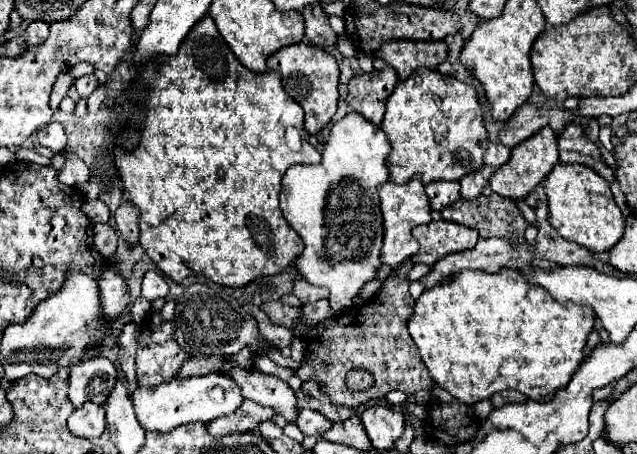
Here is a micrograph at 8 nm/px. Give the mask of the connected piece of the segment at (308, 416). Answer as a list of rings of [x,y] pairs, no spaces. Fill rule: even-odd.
[[[304,408],[304,410],[300,410],[296,424],[306,436],[312,436],[312,434],[324,434],[334,422],[312,408]]]

